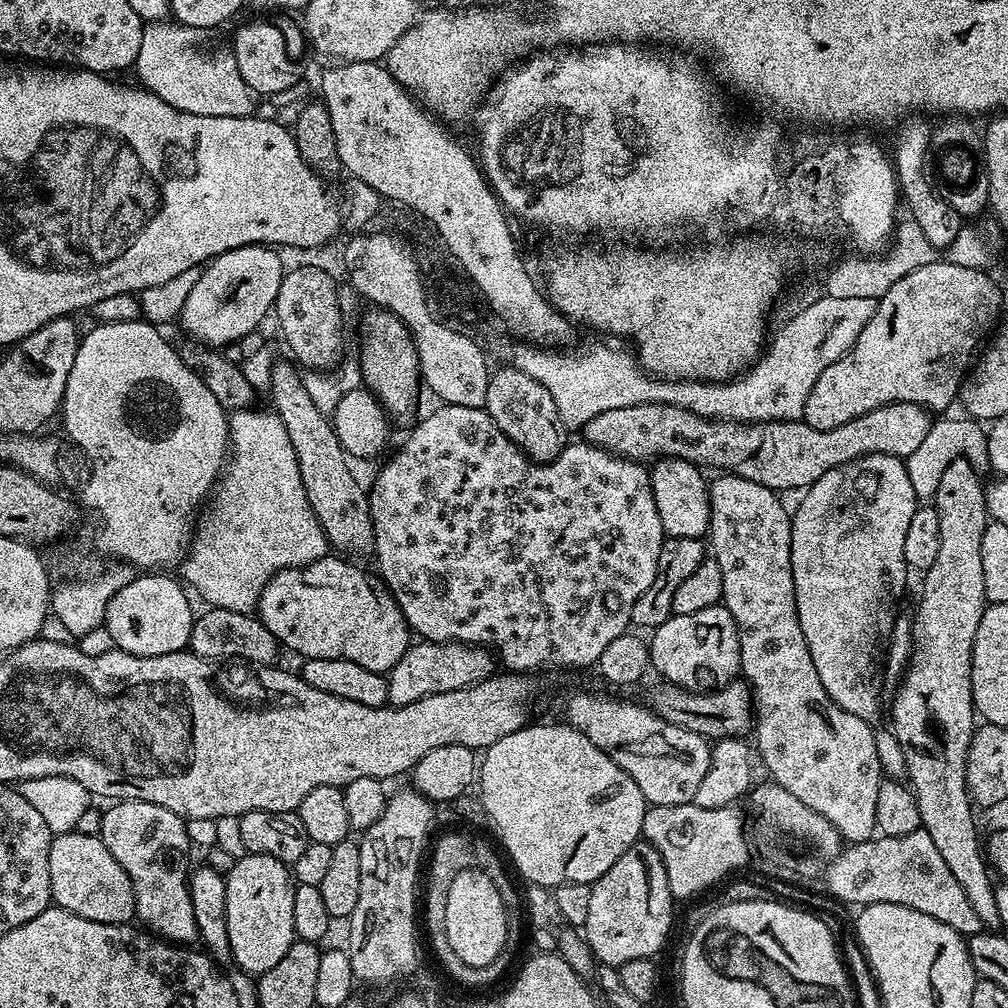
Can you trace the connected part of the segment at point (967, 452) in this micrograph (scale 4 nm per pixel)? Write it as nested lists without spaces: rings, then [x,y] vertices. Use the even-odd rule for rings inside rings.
[[[942,416],[935,419],[931,430],[926,434],[926,439],[912,455],[905,459],[907,473],[910,474],[911,485],[919,499],[931,499],[935,497],[938,485],[942,482],[942,474],[946,472],[950,462],[961,458],[972,461],[972,469],[981,476],[987,475],[991,468],[989,466],[988,435],[985,427],[968,416],[962,418],[950,418]]]

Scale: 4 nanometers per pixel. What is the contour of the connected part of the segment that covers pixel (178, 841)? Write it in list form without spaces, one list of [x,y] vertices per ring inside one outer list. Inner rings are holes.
[[[118,800],[107,806],[103,809],[99,838],[106,850],[114,854],[118,866],[126,870],[134,886],[135,919],[165,942],[195,945],[200,931],[188,889],[190,841],[184,817],[174,814],[174,810],[166,810],[166,806],[141,800]]]

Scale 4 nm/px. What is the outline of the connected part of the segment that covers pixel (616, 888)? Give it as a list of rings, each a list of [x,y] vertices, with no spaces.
[[[637,842],[591,884],[590,910],[582,929],[583,939],[587,940],[593,956],[601,965],[619,966],[634,962],[634,958],[652,958],[656,951],[668,940],[668,931],[672,928],[672,907],[674,901],[670,894],[670,882],[666,882],[666,870],[655,848],[647,842]]]

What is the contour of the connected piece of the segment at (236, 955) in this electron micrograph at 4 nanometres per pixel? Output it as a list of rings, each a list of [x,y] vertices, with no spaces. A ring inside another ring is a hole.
[[[244,854],[241,855],[241,860],[237,862],[236,865],[233,866],[232,869],[227,869],[226,872],[226,930],[230,934],[230,950],[232,951],[232,964],[235,965],[237,969],[241,972],[247,972],[249,976],[253,978],[258,978],[262,973],[266,970],[271,970],[280,959],[286,955],[286,950],[290,950],[290,946],[295,944],[296,939],[296,931],[294,930],[294,877],[290,871],[289,865],[283,864],[278,858],[270,858],[266,854]]]

